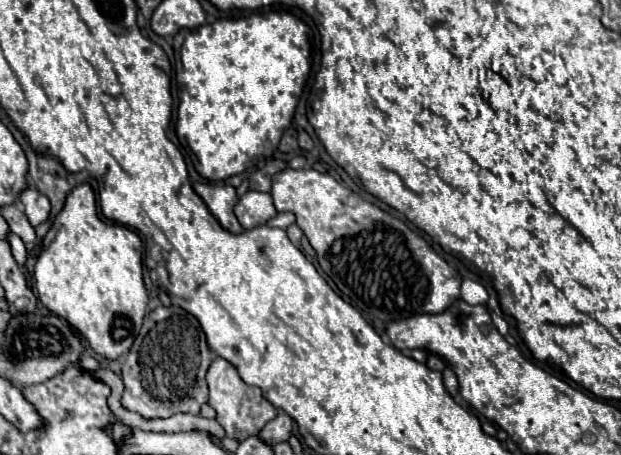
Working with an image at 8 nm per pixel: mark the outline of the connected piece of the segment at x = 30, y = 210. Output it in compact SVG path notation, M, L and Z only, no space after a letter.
M27 188L25 192L21 192L19 202L23 204L25 216L31 222L31 226L37 228L41 222L45 222L49 218L49 212L51 212L49 200L41 192L37 192L35 188Z

